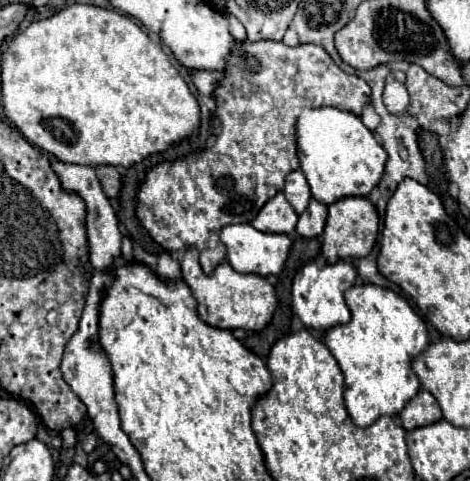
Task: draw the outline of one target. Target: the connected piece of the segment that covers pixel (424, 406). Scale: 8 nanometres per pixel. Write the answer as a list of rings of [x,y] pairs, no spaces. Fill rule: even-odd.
[[[419,390],[419,394],[413,400],[409,400],[407,406],[401,410],[399,418],[405,430],[413,430],[413,428],[427,426],[441,420],[443,412],[437,400],[427,390]]]

